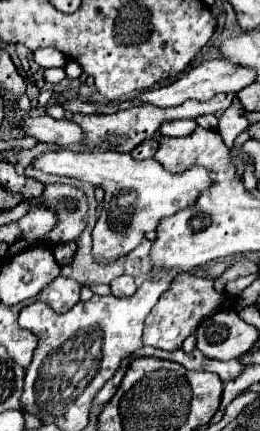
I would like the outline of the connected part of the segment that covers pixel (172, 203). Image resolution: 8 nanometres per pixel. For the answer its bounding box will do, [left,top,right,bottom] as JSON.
[34,150,214,262]

